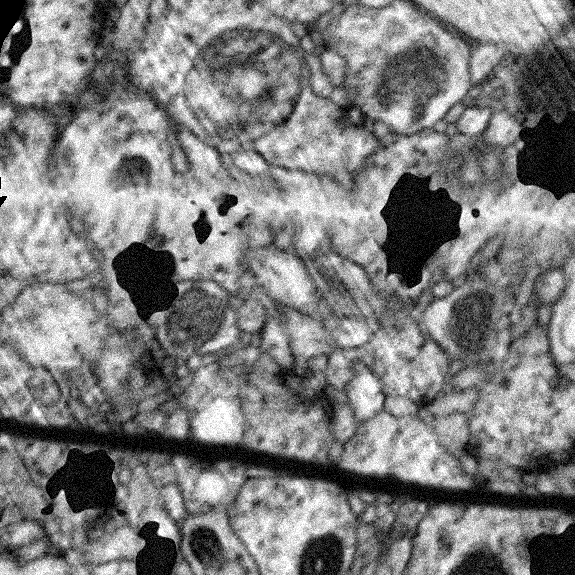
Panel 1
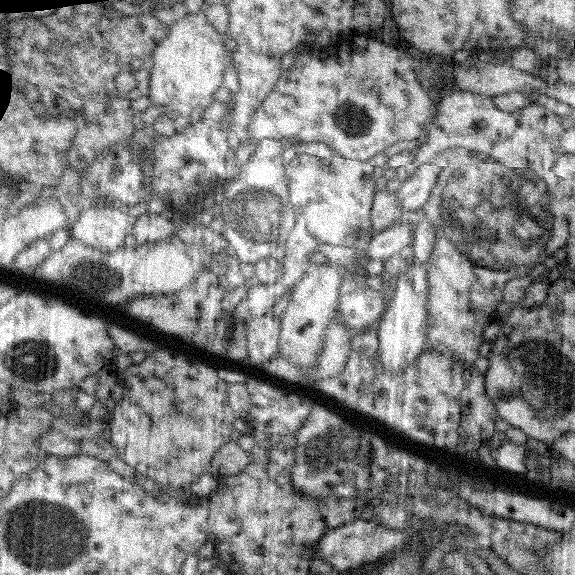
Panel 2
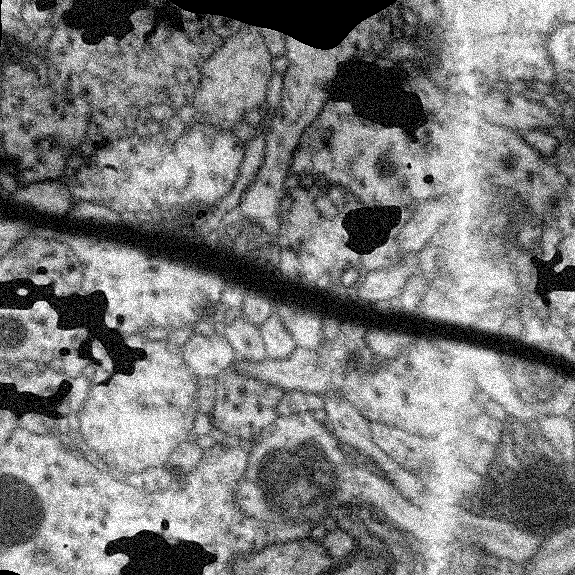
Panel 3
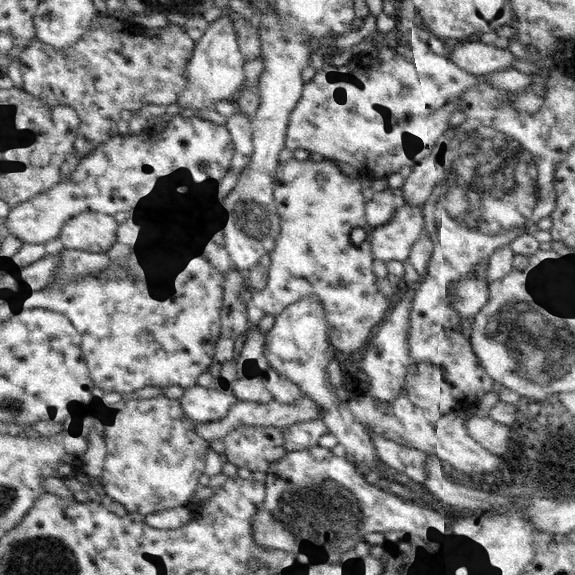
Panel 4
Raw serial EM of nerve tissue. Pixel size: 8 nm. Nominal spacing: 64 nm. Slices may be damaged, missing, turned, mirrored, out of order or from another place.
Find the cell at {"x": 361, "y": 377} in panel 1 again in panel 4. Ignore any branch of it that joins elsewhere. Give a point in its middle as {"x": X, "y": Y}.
{"x": 204, "y": 405}

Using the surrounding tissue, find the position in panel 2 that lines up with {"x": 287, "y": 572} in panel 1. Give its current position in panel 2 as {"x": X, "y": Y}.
{"x": 13, "y": 329}

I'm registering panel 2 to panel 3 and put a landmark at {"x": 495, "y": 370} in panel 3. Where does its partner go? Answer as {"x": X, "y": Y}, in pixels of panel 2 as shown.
{"x": 512, "y": 397}

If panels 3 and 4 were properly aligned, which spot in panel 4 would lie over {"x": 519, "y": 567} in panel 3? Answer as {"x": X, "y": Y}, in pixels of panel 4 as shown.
{"x": 554, "y": 538}

